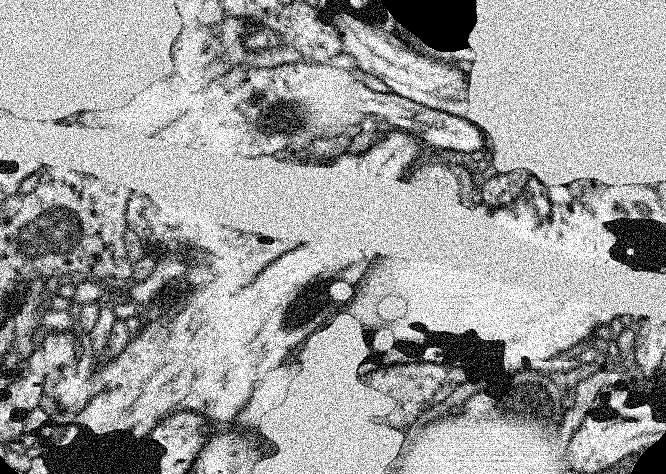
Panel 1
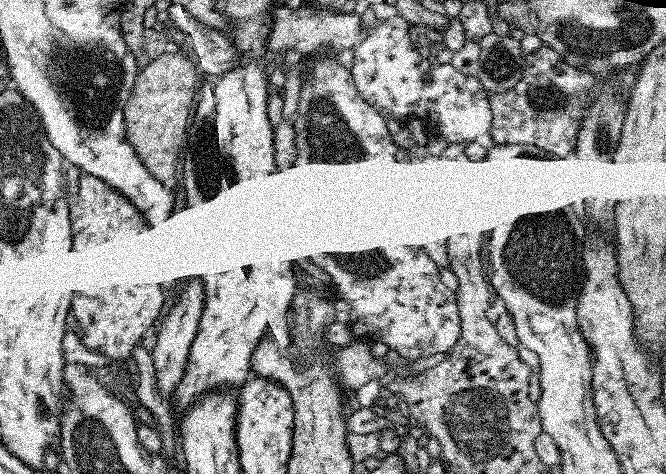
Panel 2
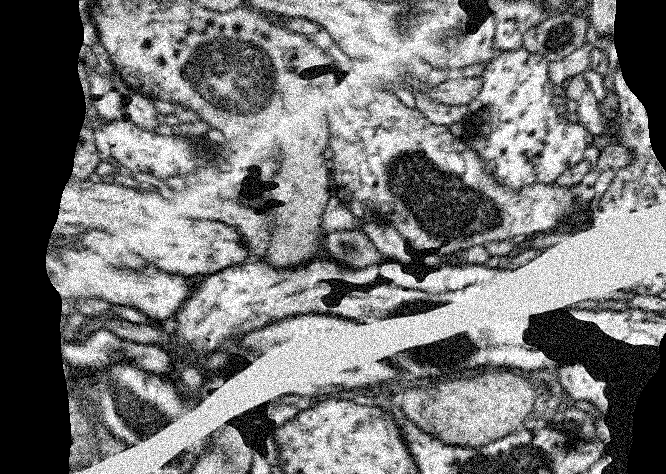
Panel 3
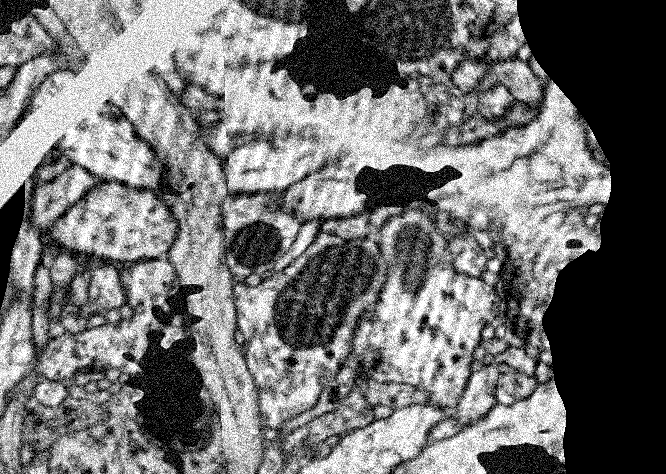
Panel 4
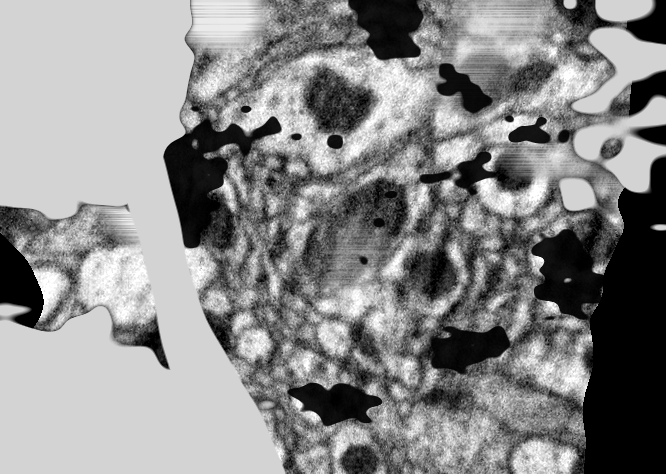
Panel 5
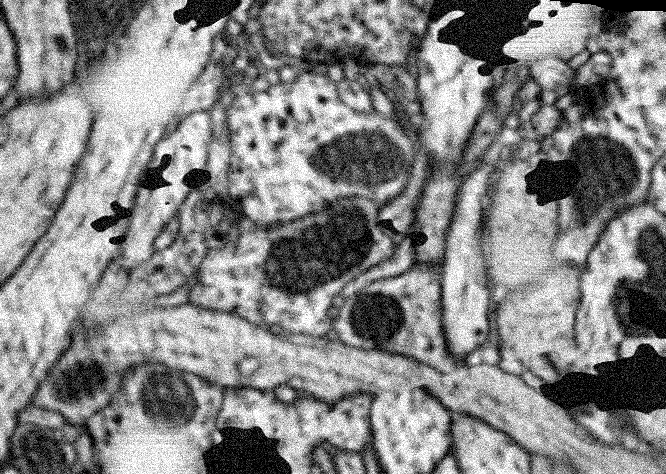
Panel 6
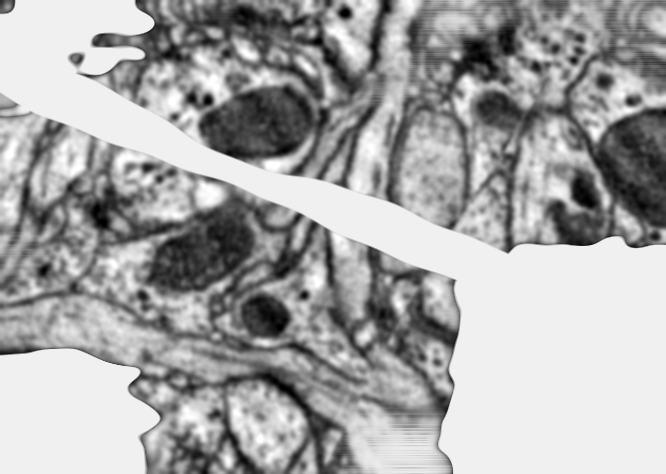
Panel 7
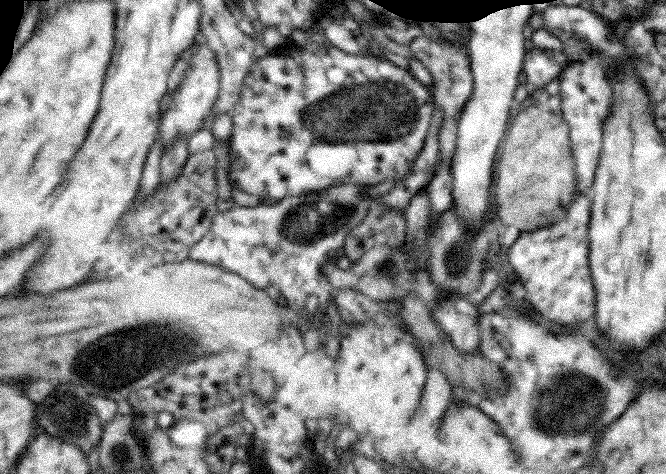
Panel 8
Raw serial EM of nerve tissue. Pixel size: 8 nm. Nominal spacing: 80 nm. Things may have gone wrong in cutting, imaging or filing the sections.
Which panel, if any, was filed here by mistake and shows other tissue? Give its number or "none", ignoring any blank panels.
5

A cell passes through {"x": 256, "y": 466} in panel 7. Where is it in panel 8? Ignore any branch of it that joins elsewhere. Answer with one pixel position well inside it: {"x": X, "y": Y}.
{"x": 383, "y": 376}

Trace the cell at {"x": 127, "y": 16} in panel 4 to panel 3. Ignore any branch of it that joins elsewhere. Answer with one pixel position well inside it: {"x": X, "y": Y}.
{"x": 266, "y": 471}

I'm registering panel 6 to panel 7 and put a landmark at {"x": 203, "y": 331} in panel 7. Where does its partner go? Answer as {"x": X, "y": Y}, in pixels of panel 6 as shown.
{"x": 314, "y": 333}

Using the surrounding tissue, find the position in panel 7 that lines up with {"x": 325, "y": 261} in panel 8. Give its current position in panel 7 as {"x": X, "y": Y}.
{"x": 206, "y": 304}

